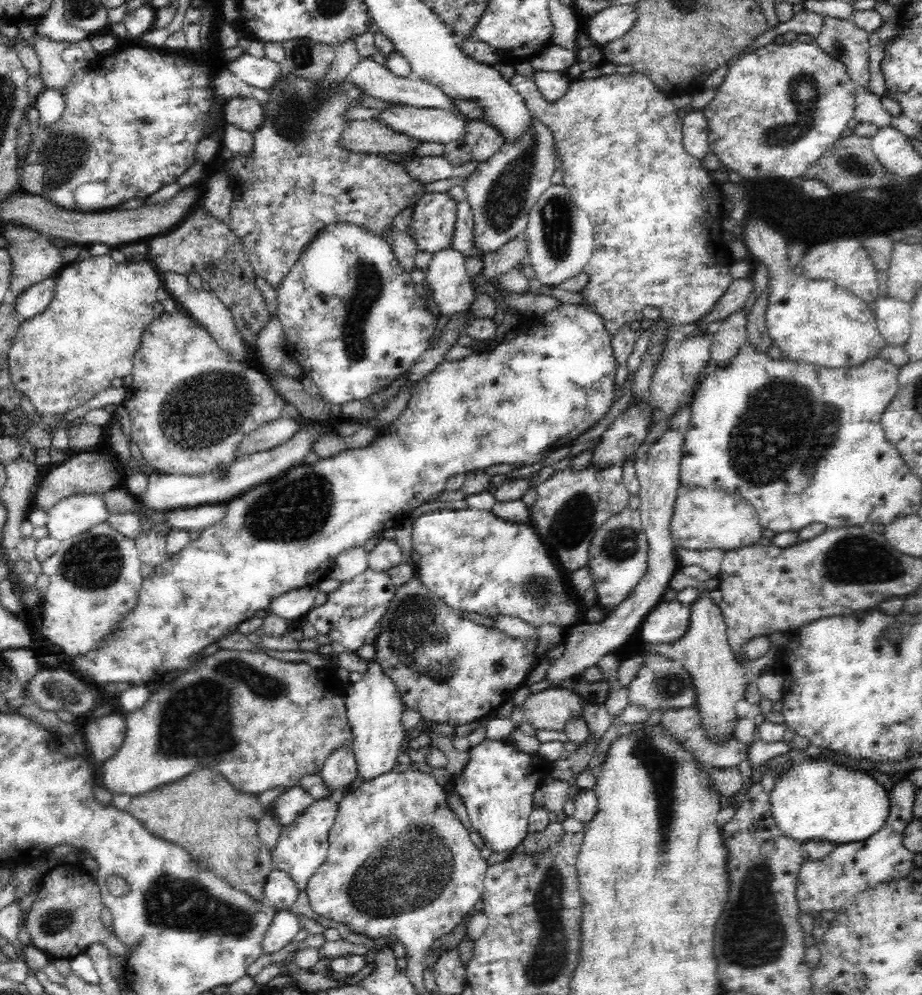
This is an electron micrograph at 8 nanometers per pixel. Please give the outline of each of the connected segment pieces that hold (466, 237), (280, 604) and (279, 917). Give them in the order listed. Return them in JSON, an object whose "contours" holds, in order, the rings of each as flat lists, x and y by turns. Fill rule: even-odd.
{"contours":[[[457,202,457,219,455,222,453,241,451,247,460,251,460,254,469,258,470,256,479,256,479,250,474,242,474,213,469,202]],[[317,586,292,589,272,600,270,610,274,615,290,622,295,619,304,619,308,612,315,608,318,591]],[[279,909,263,940,262,954,274,954,290,944,301,929,298,915,289,909]]]}

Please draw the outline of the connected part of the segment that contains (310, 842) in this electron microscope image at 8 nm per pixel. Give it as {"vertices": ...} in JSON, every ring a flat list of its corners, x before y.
{"vertices":[[333,800,315,801,309,808,301,814,288,827,281,828,281,834,276,847,272,853,273,867,282,872,286,872,296,884,298,890,305,890,312,876,316,874,318,868,324,864,329,850,329,832,339,810,339,804]]}

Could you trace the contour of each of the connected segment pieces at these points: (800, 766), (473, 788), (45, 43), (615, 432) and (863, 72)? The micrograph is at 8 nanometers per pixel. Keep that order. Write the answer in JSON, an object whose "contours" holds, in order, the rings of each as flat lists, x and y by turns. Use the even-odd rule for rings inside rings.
{"contours":[[[819,758,797,759,792,766,784,769,774,782,774,790,769,794,772,805,773,821,788,839,804,844,812,841,827,841,836,845,853,841,867,840,873,833,879,832,889,816,889,791,880,785,870,774,864,774,838,766,832,761]],[[484,739,470,748,464,768,453,779,454,788,466,805,472,827,492,852,512,852,529,834,534,793,552,770,553,763,538,753,526,753,500,740]],[[36,33,32,42,41,64,40,75,45,90,61,91,72,80,73,74,97,55,87,38,66,43,38,37]],[[649,404,630,406,618,420,604,431,602,442,594,450,594,464,607,468,622,466,635,458,638,446,650,431,654,422,654,408]],[[824,17,824,24,822,32,817,34,814,42,846,65,848,75,857,86,868,89,868,52,871,47,868,43,868,32,858,28,851,18]]]}

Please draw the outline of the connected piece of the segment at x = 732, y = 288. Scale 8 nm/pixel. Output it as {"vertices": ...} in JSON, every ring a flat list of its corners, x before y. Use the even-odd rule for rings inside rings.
{"vertices":[[751,275,745,278,734,279,729,284,728,290,720,296,720,300,717,300,716,304,701,317,700,324,702,326,700,326,700,330,706,330,706,326,710,322,728,319,728,316,745,305,752,290,754,290,754,280,751,278]]}

